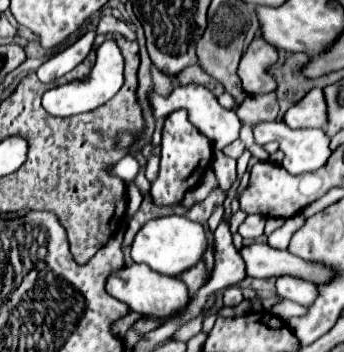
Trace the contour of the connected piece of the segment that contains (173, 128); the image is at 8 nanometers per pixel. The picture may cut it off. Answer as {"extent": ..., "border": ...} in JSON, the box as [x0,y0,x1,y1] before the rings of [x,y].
{"extent":[151,110,213,206],"border":[[[175,110],[165,120],[163,140],[161,140],[161,170],[157,180],[151,184],[151,198],[159,206],[169,206],[179,202],[187,190],[193,190],[199,178],[207,172],[209,162],[213,158],[211,140],[203,136],[189,120],[185,110]]]}

